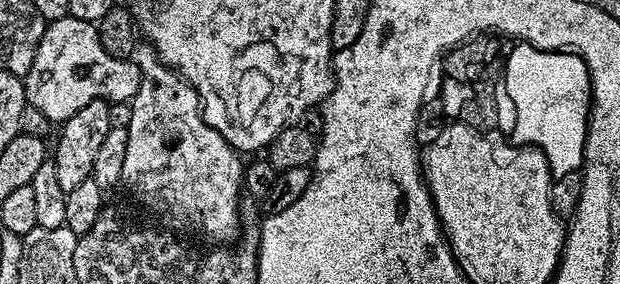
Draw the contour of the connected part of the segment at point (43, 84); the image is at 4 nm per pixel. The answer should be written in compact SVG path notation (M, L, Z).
M65 16L47 23L26 81L26 103L36 106L44 118L61 122L72 118L88 102L105 98L110 104L131 101L140 90L140 70L133 59L117 60L101 46L93 23Z

